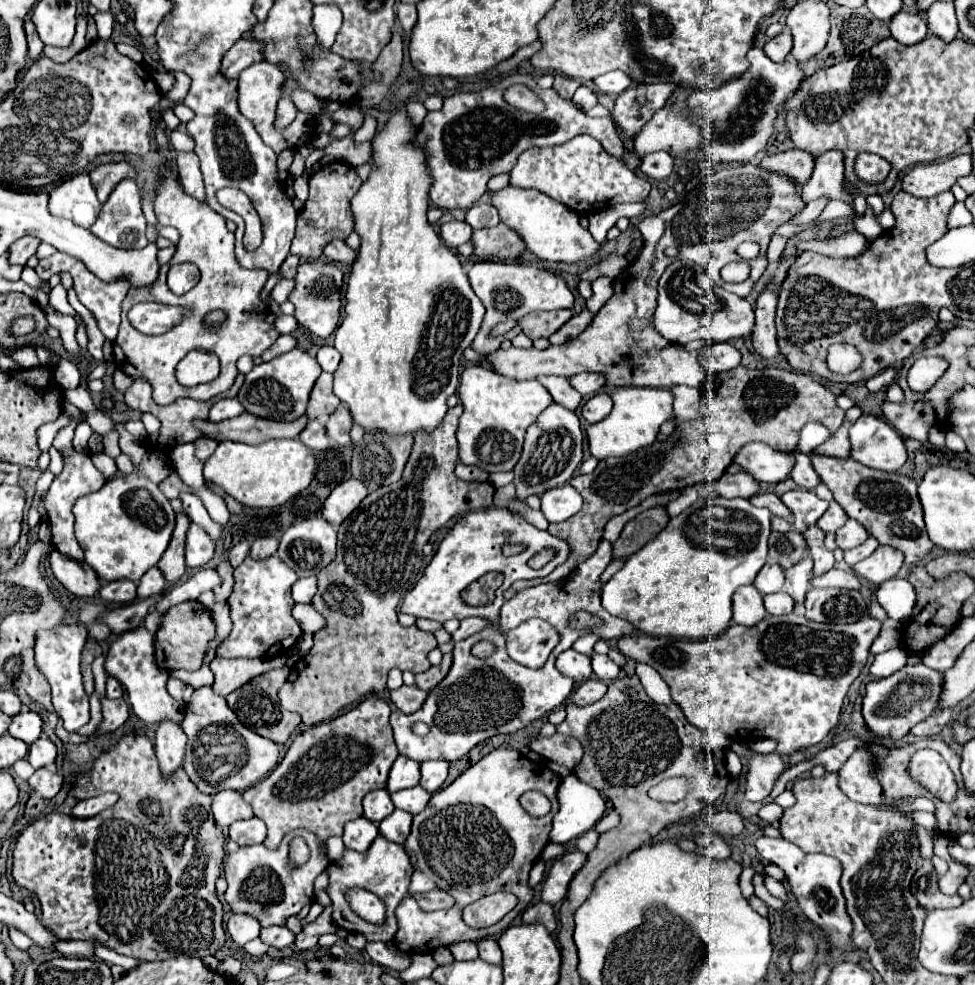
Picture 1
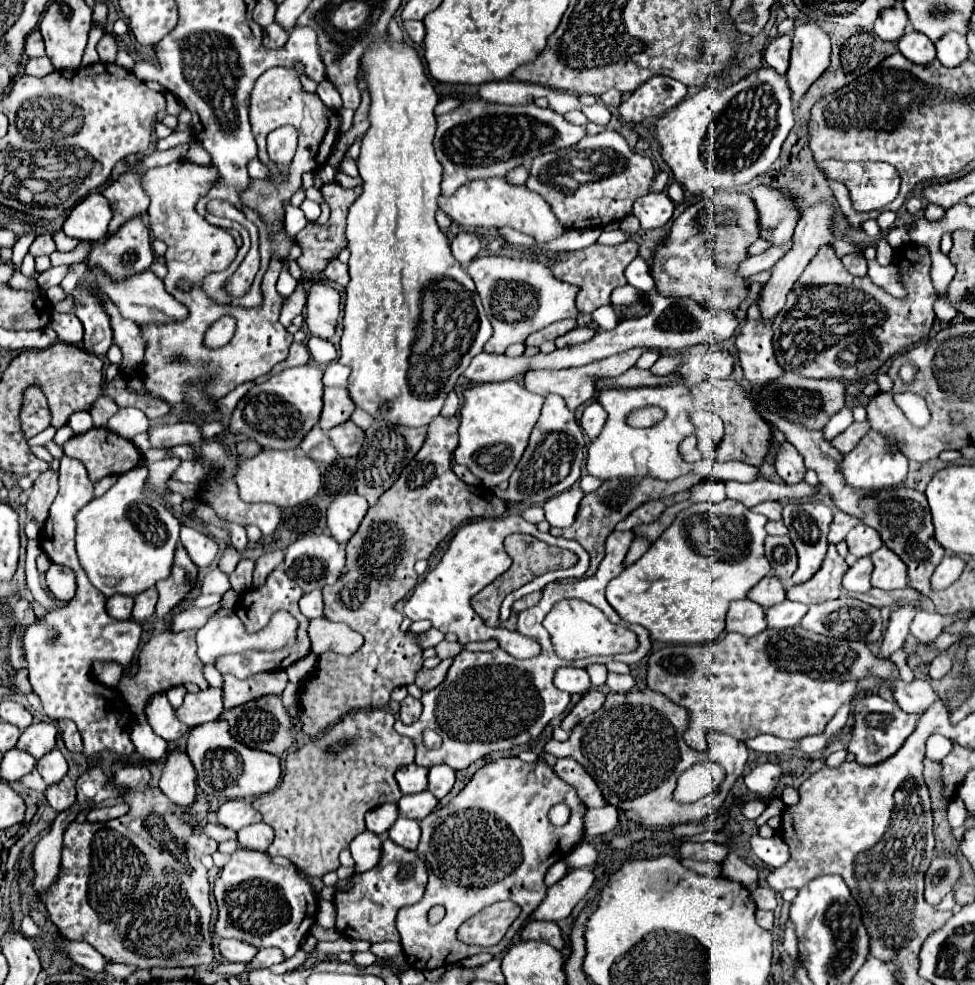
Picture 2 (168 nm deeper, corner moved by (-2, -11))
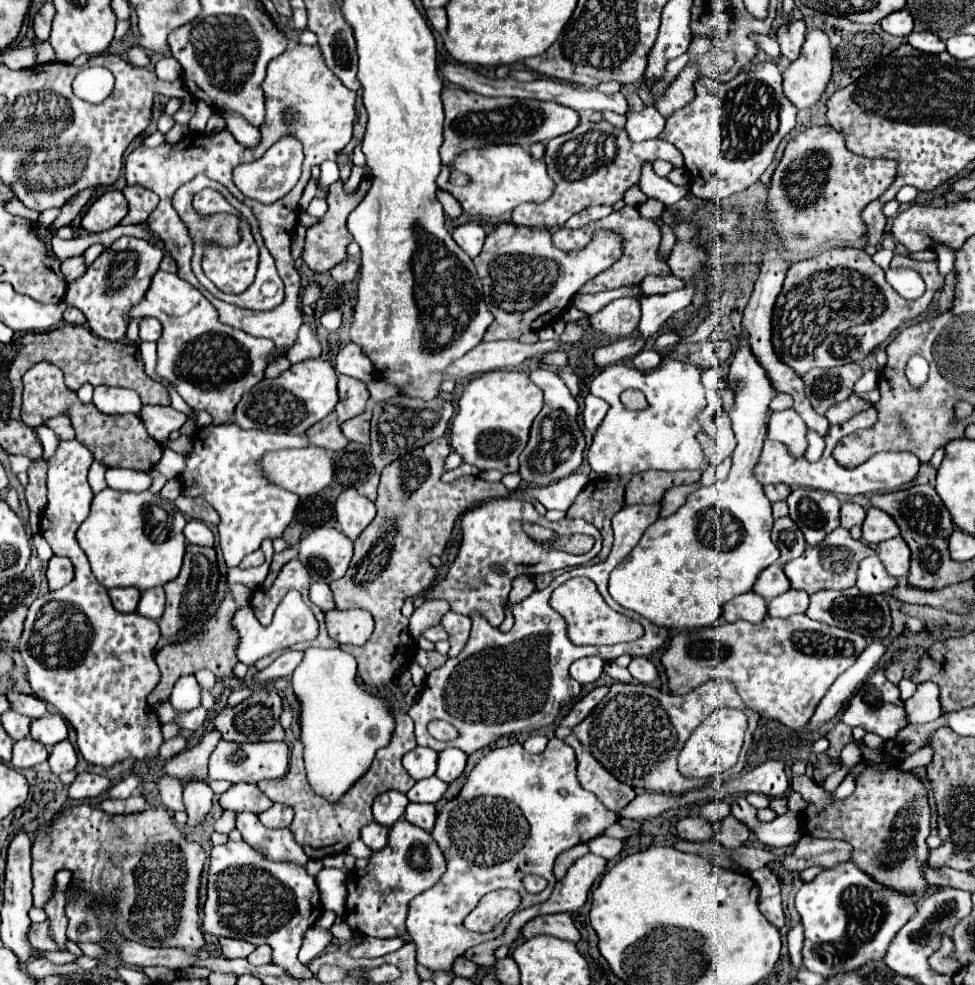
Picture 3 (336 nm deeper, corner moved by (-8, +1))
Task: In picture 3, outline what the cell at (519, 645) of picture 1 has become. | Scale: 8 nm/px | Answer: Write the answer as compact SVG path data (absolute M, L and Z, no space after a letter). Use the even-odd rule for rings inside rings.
M514 496L490 500L490 502L484 502L472 510L468 510L462 516L462 542L460 542L458 554L456 554L454 562L450 564L450 570L444 574L444 578L438 580L430 590L426 590L422 594L422 598L428 602L430 600L446 600L450 604L450 610L456 614L468 616L468 612L478 612L492 626L500 626L500 622L503 622L505 618L504 606L508 602L508 594L512 590L514 578L546 574L552 570L586 564L600 552L600 548L602 548L600 532L584 520L562 518L558 522L548 522L544 516L540 516L534 510L532 502L528 502L528 500L514 498ZM522 520L542 524L550 530L556 530L558 534L582 532L582 534L594 538L594 548L582 556L550 550L544 544L536 544L534 540L530 540L524 534L524 530L520 526ZM494 566L500 566L502 570L494 570ZM482 580L486 580L484 586L482 586Z

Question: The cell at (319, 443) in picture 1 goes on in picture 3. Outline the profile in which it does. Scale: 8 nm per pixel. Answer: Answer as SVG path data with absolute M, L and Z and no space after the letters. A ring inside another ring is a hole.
M328 414L328 418L322 418L316 422L316 426L310 426L306 430L306 436L310 444L316 444L326 450L344 450L348 440L340 432L340 424L336 420L336 414Z

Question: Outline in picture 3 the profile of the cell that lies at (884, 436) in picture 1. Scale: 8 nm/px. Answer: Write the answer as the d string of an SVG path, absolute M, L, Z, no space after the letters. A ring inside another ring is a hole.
M864 410L856 416L852 416L848 422L844 422L842 426L832 426L830 432L826 434L826 450L824 456L818 462L806 462L806 458L792 458L786 450L784 444L780 442L772 442L772 440L764 440L764 448L762 454L758 458L758 464L754 468L754 478L764 486L764 484L788 484L788 486L806 486L806 488L816 488L816 490L824 490L824 492L840 492L840 494L868 494L868 492L892 492L894 488L914 480L920 460L912 454L912 452L884 452L882 456L872 456L868 462L864 462L862 466L856 466L852 470L844 470L844 466L840 466L834 458L832 458L832 450L836 448L836 442L856 430L862 428L872 428L876 424L878 416L876 410Z

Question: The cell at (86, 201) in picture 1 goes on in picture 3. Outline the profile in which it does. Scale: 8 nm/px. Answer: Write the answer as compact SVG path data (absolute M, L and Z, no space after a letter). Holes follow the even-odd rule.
M108 190L96 198L86 214L82 216L80 226L88 232L102 232L114 228L128 212L128 202L120 190Z

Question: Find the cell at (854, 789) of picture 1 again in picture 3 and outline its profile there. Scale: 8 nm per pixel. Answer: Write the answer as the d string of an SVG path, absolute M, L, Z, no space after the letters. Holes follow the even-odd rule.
M878 668L874 674L870 674L866 678L866 682L862 684L862 688L856 692L856 696L850 700L850 706L844 710L842 714L842 722L848 724L850 728L862 726L866 732L874 732L878 734L882 740L890 740L896 738L896 734L908 726L908 716L904 710L904 702L900 698L900 690L898 686L894 686L892 682L886 680L884 670Z

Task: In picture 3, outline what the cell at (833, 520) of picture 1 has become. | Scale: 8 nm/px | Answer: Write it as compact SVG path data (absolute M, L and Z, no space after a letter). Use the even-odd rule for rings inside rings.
M844 502L842 510L840 510L840 526L844 528L852 528L856 524L862 524L866 516L866 510L860 504L854 502Z

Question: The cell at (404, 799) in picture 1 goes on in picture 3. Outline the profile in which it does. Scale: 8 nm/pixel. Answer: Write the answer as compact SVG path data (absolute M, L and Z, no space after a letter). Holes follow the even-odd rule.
M430 776L428 780L418 780L410 790L408 790L408 800L410 802L426 802L426 804L436 804L442 794L446 792L446 784L438 780L436 776Z

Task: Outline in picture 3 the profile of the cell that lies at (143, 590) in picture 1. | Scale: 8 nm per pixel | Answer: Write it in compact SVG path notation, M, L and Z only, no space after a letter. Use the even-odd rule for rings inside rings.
M156 588L156 590L146 590L142 592L140 604L138 604L138 612L146 618L158 620L164 612L164 588Z

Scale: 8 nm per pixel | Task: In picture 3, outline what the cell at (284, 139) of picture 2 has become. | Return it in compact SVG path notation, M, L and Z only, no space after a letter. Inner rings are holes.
M284 134L284 138L280 138L276 144L272 144L258 162L236 166L234 168L234 184L238 186L238 190L244 196L254 198L262 204L272 204L272 202L284 198L296 186L300 172L302 172L300 170L302 160L304 160L304 154L302 154L300 140L296 136Z

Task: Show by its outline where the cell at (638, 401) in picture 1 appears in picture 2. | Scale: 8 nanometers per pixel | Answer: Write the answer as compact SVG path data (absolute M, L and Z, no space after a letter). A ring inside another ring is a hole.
M670 384L670 386L654 386L654 388L606 388L598 392L596 400L608 412L606 424L602 434L588 446L586 458L586 472L600 480L610 478L632 478L632 476L650 476L664 482L676 480L684 474L700 474L704 478L718 478L718 480L740 480L750 482L758 476L758 468L744 464L744 462L726 462L718 464L712 460L698 460L696 464L688 464L682 460L678 446L684 438L692 436L694 424L690 416L694 412L694 398L686 384ZM644 406L658 406L666 412L664 420L650 428L632 428L626 422L628 412L644 408ZM732 464L732 466L728 466Z

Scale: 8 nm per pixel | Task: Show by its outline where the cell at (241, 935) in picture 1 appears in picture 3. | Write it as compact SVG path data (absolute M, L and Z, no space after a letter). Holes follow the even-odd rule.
M218 938L224 958L246 958L256 946L238 938Z

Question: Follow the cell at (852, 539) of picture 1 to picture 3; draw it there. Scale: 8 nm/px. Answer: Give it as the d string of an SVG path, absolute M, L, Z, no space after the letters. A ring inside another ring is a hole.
M868 508L866 510L866 520L862 524L862 540L870 546L876 546L878 542L890 540L898 536L900 530L892 518L888 518L886 512L878 508Z

